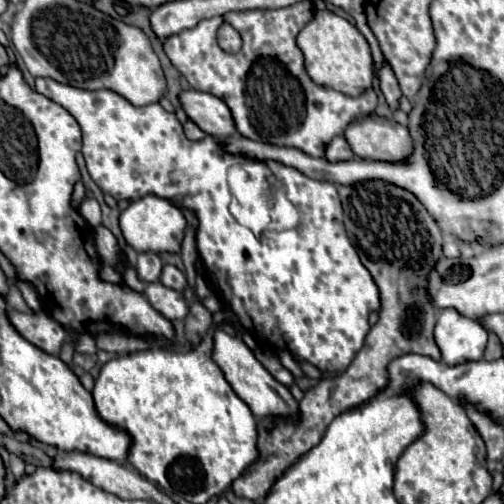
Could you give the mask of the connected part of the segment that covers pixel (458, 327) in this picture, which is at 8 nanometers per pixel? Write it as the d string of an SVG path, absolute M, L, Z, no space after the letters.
M443 309L435 325L435 341L447 365L479 361L487 345L487 329L455 309Z

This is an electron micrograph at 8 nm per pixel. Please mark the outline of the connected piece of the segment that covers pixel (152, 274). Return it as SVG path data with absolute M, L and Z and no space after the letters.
M139 253L137 255L135 271L137 271L139 281L143 281L143 283L159 281L161 269L163 269L163 263L161 263L161 259L159 259L157 253Z

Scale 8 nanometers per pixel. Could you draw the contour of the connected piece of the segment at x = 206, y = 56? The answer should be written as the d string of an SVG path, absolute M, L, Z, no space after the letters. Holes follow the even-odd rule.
M301 1L283 9L227 13L223 19L211 17L193 29L167 37L165 53L195 91L211 93L229 105L237 131L243 137L279 147L295 147L311 157L323 157L325 145L335 135L343 135L351 121L375 111L375 91L367 89L359 97L349 97L311 81L305 71L305 57L295 41L297 33L311 17L311 1ZM225 19L243 39L239 55L225 53L217 43L217 29Z

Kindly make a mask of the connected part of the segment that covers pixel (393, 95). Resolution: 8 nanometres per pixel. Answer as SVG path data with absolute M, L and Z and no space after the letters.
M385 63L383 69L379 71L379 85L381 85L381 93L387 99L387 105L391 111L399 109L399 97L401 97L401 89L399 83L391 71L391 67Z

